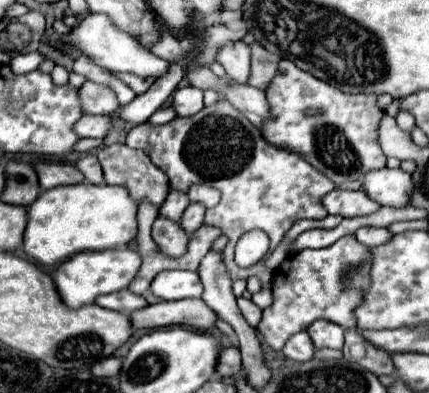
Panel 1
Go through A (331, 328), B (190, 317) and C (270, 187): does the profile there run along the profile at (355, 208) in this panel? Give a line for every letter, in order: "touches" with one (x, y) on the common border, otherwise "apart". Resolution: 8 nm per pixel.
A: apart
B: apart
C: touches (322, 202)

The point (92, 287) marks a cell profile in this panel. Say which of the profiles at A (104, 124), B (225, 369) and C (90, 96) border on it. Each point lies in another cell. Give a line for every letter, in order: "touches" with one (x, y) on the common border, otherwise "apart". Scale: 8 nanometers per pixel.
A: apart
B: apart
C: apart

